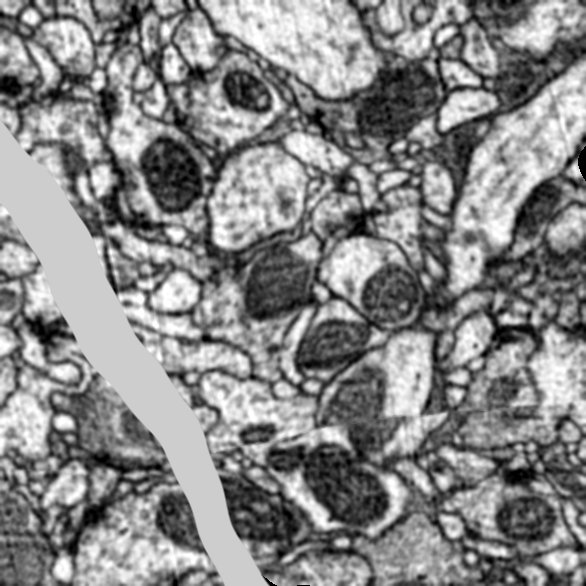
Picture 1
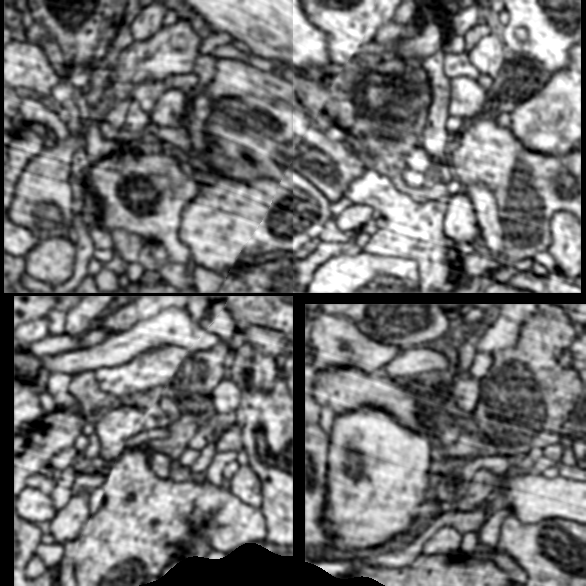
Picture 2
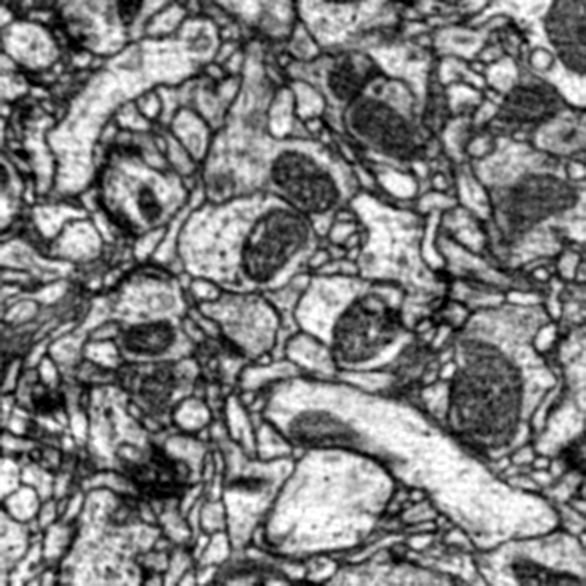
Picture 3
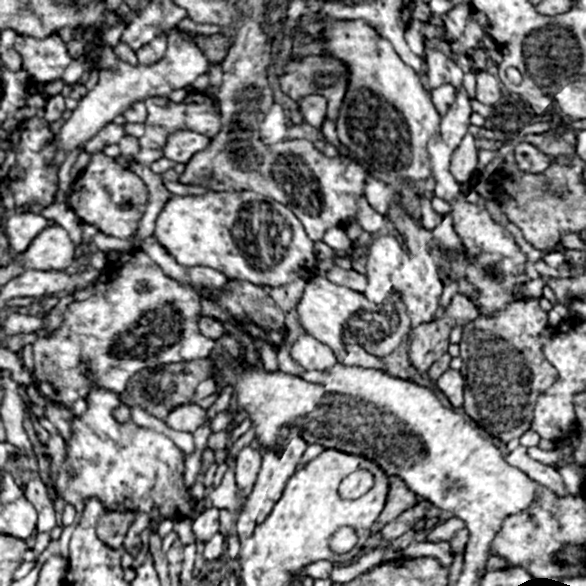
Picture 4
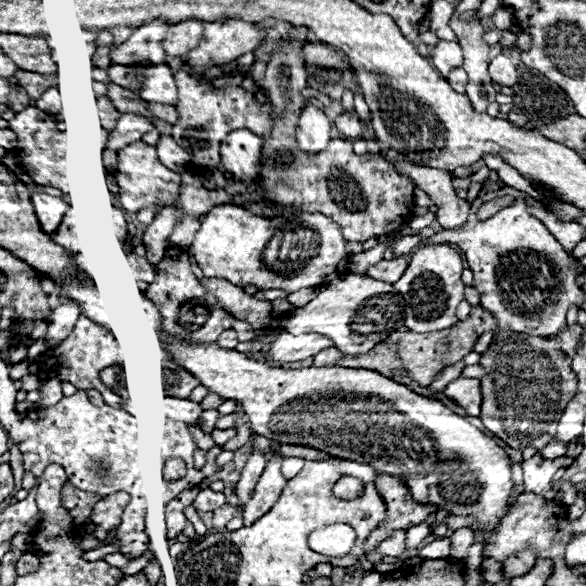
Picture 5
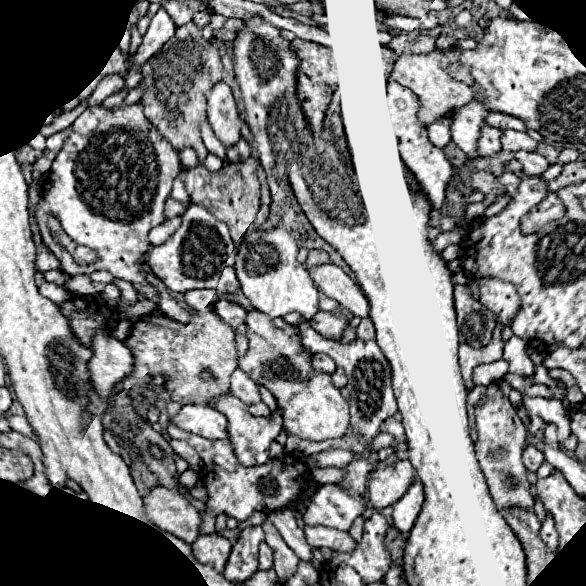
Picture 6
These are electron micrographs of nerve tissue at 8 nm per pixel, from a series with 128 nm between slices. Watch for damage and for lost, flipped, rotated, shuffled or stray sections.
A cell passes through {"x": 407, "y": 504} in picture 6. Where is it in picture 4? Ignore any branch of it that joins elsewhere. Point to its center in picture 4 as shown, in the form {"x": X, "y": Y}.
{"x": 21, "y": 229}

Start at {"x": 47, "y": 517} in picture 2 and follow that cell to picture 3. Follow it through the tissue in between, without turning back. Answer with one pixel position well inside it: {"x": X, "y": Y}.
{"x": 24, "y": 506}

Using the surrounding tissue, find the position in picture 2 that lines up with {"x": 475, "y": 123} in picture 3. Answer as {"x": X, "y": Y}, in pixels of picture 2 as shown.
{"x": 472, "y": 110}

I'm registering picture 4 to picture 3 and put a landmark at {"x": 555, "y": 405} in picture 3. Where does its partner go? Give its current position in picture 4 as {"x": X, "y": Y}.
{"x": 557, "y": 397}

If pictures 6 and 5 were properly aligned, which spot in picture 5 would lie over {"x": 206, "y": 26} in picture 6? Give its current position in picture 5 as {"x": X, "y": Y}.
{"x": 529, "y": 449}

